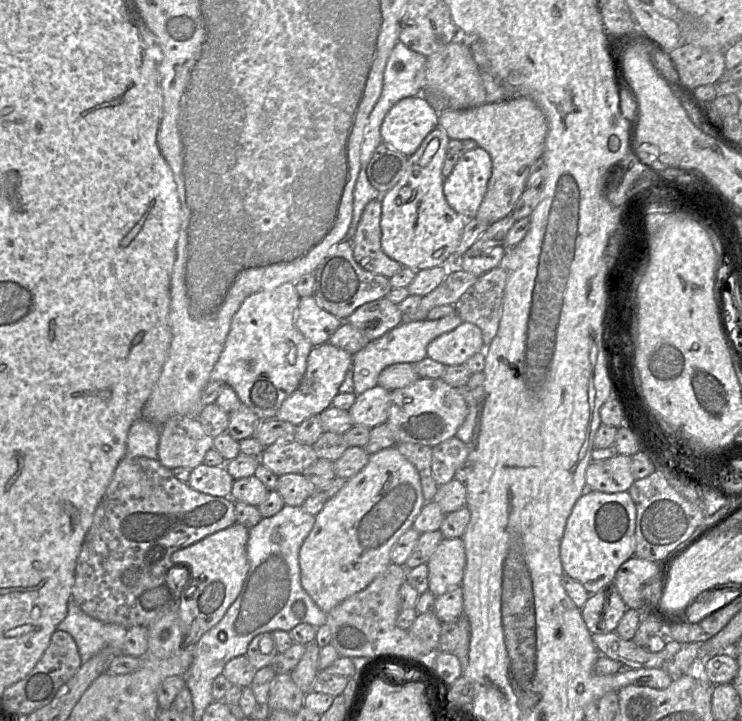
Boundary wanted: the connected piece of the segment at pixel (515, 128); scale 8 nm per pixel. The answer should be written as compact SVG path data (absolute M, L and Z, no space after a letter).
M516 97L495 103L484 103L470 109L448 109L439 112L439 124L450 139L472 139L488 152L492 160L492 175L476 219L489 225L511 215L517 201L527 188L531 166L545 148L547 119L529 97Z

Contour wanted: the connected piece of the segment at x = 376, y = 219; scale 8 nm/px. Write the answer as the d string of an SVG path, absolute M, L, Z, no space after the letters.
M381 199L370 201L364 208L351 243L354 258L364 270L389 279L401 271L402 266L382 251L381 213Z

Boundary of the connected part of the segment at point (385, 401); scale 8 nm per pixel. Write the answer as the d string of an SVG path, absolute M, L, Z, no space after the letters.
M376 385L357 395L348 411L354 425L373 428L387 421L389 403L390 391Z

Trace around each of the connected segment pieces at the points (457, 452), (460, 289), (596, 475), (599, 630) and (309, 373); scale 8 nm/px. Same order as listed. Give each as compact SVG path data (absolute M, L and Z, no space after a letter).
M451 437L432 447L431 472L438 486L454 478L458 466L468 457L468 444Z
M450 267L441 284L423 296L418 308L412 314L405 315L404 321L425 320L434 307L454 305L477 279L478 277L459 267Z
M617 454L602 461L592 461L586 470L586 484L593 491L604 493L628 491L634 481L631 456L627 455Z
M612 582L589 598L580 609L582 618L592 635L614 632L627 609Z
M330 343L314 346L306 362L306 371L295 391L282 403L274 419L290 422L298 426L305 419L319 415L332 405L334 397L344 380L346 372L352 367L352 355Z

